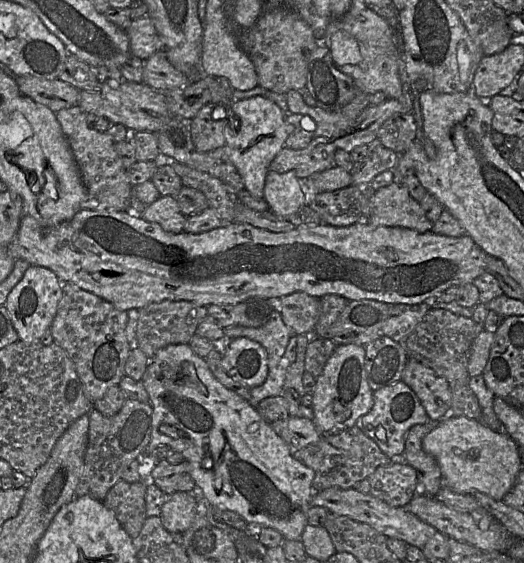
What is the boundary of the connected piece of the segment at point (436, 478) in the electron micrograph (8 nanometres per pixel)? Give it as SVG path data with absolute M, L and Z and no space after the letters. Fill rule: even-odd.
M428 421L411 427L406 434L401 461L413 467L419 477L419 493L435 496L444 486L440 469L435 459L423 449L423 439L440 421Z

